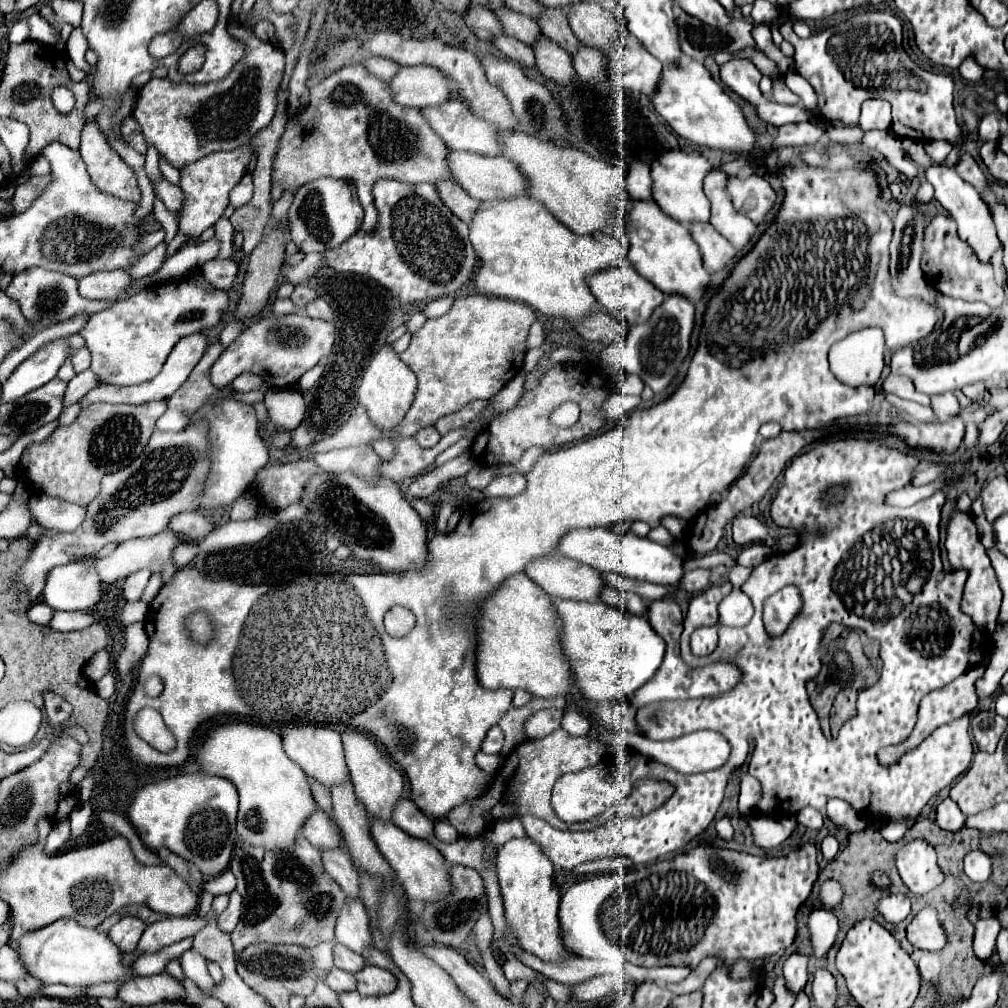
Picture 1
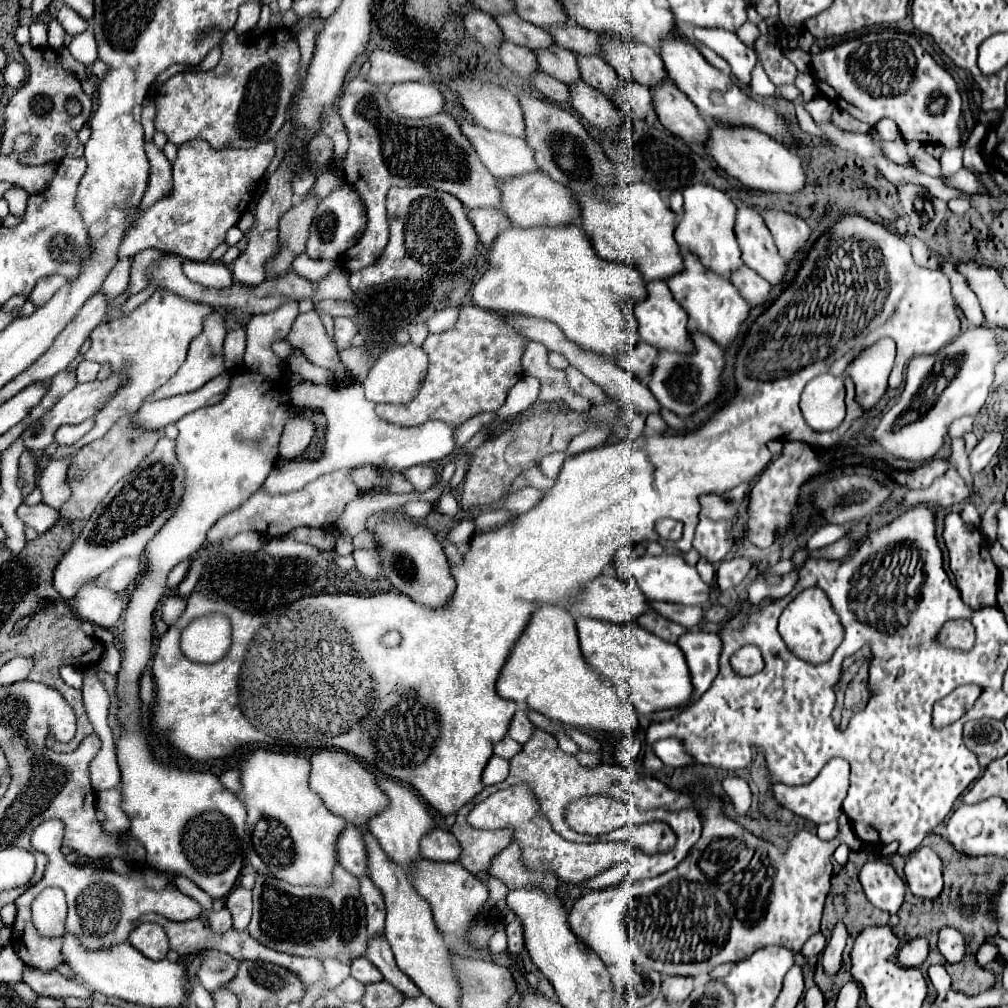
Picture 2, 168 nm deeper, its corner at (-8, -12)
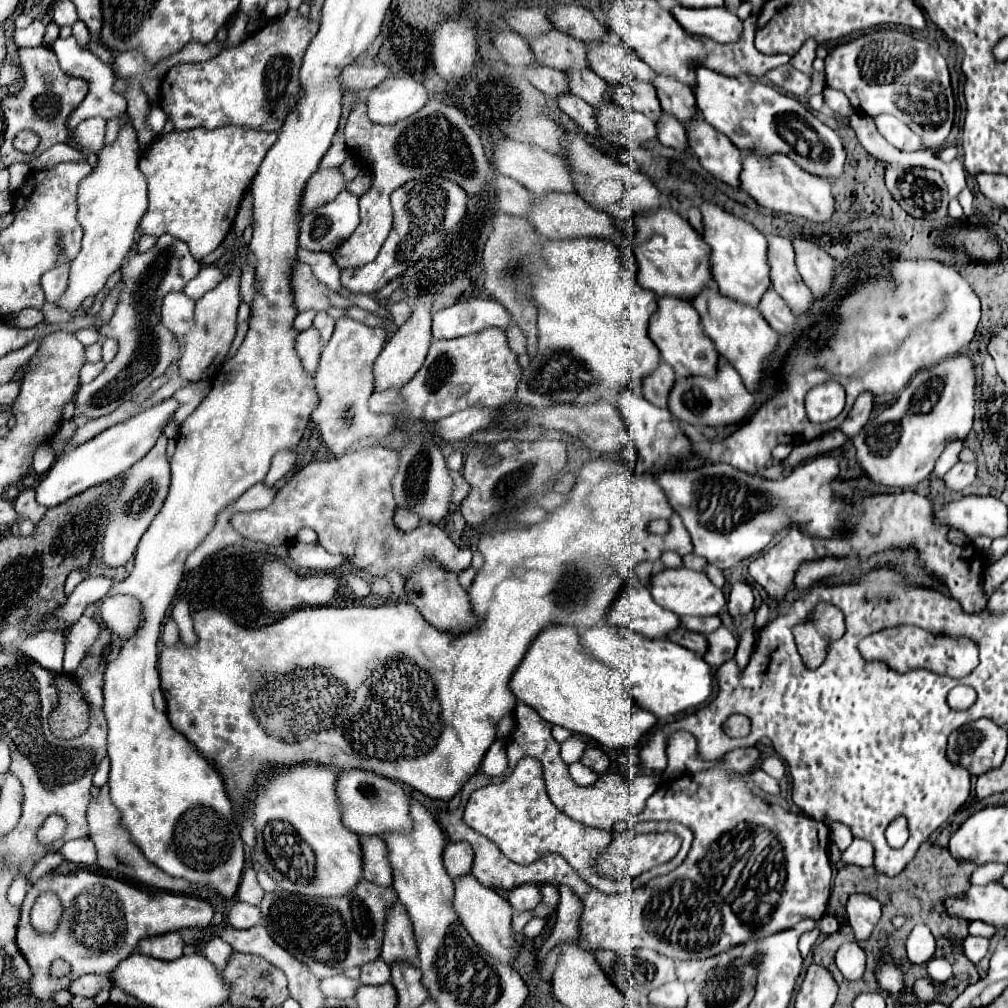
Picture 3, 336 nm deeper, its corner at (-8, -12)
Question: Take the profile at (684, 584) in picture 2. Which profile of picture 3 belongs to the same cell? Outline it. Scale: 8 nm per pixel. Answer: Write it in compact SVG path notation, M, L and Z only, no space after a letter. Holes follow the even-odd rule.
M688 567L678 569L662 569L650 577L650 593L656 603L664 609L670 609L676 615L718 615L726 605L722 589L714 587L710 579L702 571L694 571Z

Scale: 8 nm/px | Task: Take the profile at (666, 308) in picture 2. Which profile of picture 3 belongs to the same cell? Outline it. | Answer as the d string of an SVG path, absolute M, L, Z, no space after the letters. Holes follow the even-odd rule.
M658 297L658 309L650 317L648 337L658 347L660 359L674 369L676 377L688 377L688 375L714 377L720 355L716 353L716 347L712 345L712 341L704 335L700 317L696 309L688 305L688 301L682 301L678 297Z

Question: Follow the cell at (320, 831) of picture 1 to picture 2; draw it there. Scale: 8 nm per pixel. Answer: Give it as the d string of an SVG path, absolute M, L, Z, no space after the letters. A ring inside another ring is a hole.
M346 825L338 839L338 861L340 865L356 877L368 875L368 853L364 849L362 829L354 825Z

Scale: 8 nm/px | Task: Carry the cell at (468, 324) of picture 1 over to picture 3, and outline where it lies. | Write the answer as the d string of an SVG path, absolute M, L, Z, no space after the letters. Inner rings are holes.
M484 329L476 335L466 335L466 337L458 337L458 339L438 339L438 341L432 341L422 369L400 391L400 397L404 401L404 415L408 415L410 419L438 421L456 411L470 409L476 405L490 407L490 409L502 409L504 405L508 405L514 399L520 379L522 379L522 367L518 365L516 355L508 347L506 333L502 329Z

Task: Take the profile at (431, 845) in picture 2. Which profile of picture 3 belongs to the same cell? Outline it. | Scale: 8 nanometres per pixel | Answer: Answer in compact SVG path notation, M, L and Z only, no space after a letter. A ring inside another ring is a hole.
M448 841L446 847L444 847L442 859L444 859L444 867L446 867L448 875L452 879L456 879L460 875L470 873L472 859L474 859L472 847L468 843L464 843L464 841L456 841L456 843L454 841Z

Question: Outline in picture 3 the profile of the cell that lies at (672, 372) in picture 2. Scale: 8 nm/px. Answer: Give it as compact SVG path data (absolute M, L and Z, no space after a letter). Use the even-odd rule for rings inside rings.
M720 363L714 377L682 377L676 379L672 391L668 393L668 409L670 413L684 423L702 425L702 427L724 427L738 423L752 407L754 397L742 383L740 375L732 369L730 363Z

